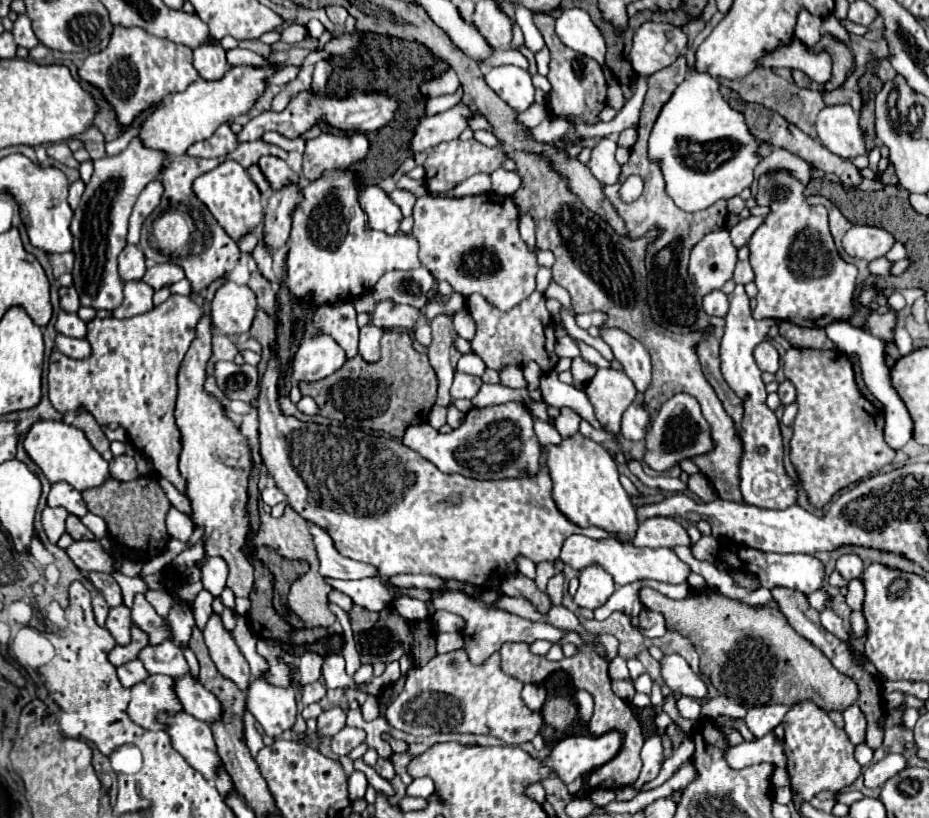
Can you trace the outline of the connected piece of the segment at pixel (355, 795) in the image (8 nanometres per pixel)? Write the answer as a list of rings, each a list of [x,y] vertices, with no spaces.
[[[356,772],[348,778],[348,794],[350,794],[350,800],[356,802],[356,800],[362,800],[364,794],[366,794],[366,788],[368,788],[368,780],[362,772]]]

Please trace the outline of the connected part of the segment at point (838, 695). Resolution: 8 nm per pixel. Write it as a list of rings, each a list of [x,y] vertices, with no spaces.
[[[640,588],[640,602],[652,612],[660,612],[666,618],[668,630],[676,630],[684,634],[700,654],[700,672],[710,678],[710,682],[722,696],[732,698],[734,702],[740,702],[746,708],[764,706],[764,704],[794,706],[796,702],[810,700],[824,710],[842,712],[858,698],[856,682],[840,674],[832,666],[832,662],[828,662],[828,658],[824,658],[824,654],[820,654],[816,646],[812,646],[812,642],[800,638],[800,634],[796,634],[796,630],[788,626],[788,620],[784,618],[784,614],[780,614],[778,608],[746,606],[738,600],[730,600],[712,590],[696,592],[686,600],[672,600],[652,588]]]

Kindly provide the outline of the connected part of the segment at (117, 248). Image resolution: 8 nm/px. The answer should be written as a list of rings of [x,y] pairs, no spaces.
[[[134,138],[118,156],[94,160],[94,174],[86,184],[80,206],[74,210],[74,220],[70,224],[70,232],[74,236],[72,250],[76,256],[72,278],[82,306],[92,306],[96,310],[104,308],[110,312],[120,306],[124,296],[118,274],[118,254],[126,246],[128,218],[140,192],[160,174],[166,158],[168,154],[148,150],[148,146],[140,146],[140,138]]]

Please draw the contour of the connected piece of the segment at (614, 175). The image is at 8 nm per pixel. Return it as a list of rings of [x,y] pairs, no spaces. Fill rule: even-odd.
[[[602,138],[594,150],[592,150],[592,158],[588,162],[592,174],[600,180],[600,184],[604,186],[612,186],[618,182],[620,178],[620,164],[614,158],[616,152],[616,142],[612,138]]]

